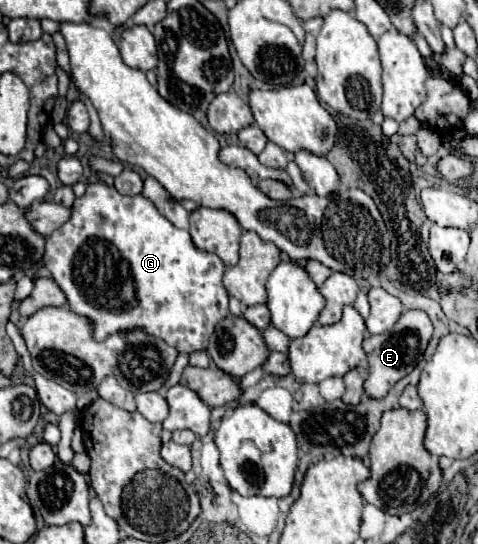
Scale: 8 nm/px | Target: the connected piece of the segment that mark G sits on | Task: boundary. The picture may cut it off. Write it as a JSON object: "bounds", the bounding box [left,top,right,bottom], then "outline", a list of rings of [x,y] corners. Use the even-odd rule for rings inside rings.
{"bounds":[43,182,229,354],"outline":[[[103,182],[87,184],[87,192],[73,204],[71,220],[47,238],[43,262],[65,292],[69,308],[93,320],[95,340],[103,340],[121,330],[141,328],[173,344],[179,352],[191,354],[205,350],[215,324],[229,316],[227,290],[221,282],[225,274],[221,258],[199,250],[191,234],[173,226],[145,196],[123,196]]]}

